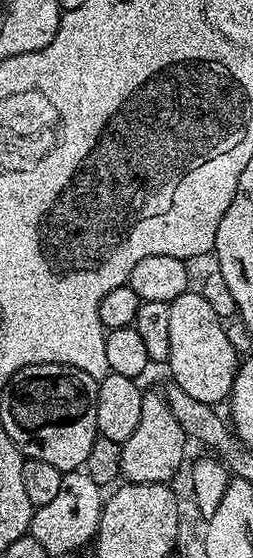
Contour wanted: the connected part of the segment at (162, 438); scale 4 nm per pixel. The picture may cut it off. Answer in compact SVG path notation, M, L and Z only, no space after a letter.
M146 392L143 396L143 415L139 419L139 427L135 427L131 439L121 444L120 476L129 483L159 483L172 482L172 477L181 469L185 461L185 443L187 436L183 427L172 415L171 407L166 398L159 392Z

